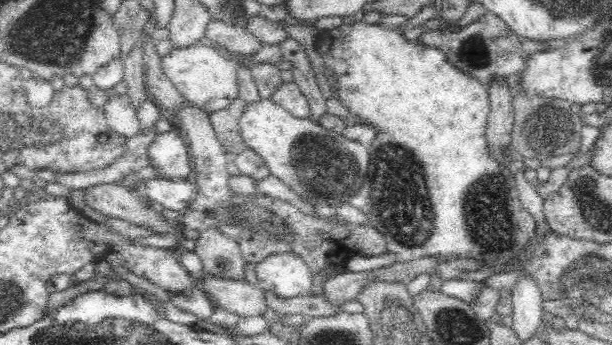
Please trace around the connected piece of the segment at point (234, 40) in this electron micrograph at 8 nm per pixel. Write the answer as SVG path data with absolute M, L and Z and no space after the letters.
M209 20L204 35L211 41L217 42L218 47L225 49L227 54L236 53L243 57L259 51L262 45L249 31L249 28L237 28L225 22Z

